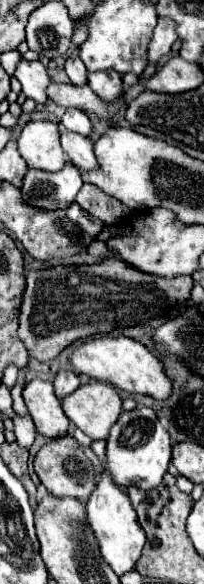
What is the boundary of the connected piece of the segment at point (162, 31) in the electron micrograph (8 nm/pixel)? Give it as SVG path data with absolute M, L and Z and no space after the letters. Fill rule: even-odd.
M170 18L158 20L158 24L154 28L154 36L148 44L148 60L158 62L162 56L166 56L176 38L178 36L174 36L174 24L170 22Z

